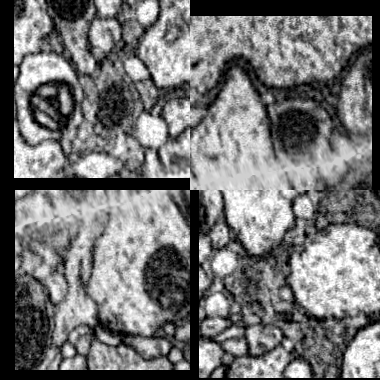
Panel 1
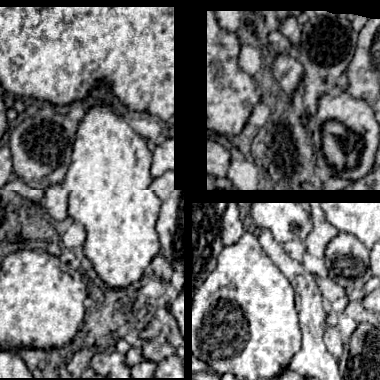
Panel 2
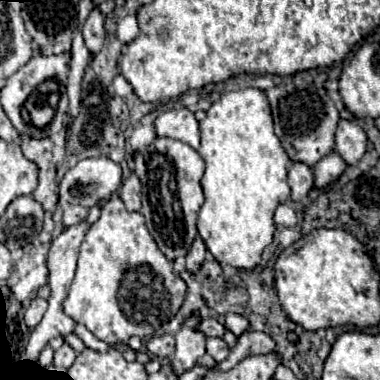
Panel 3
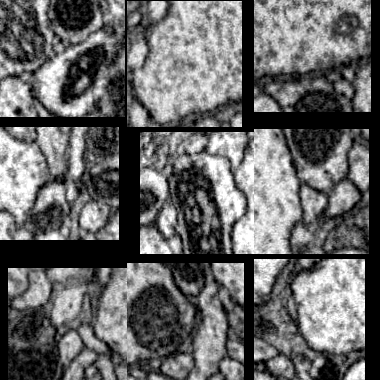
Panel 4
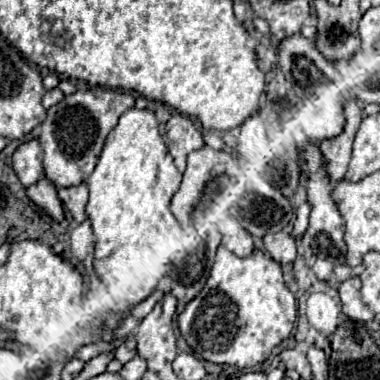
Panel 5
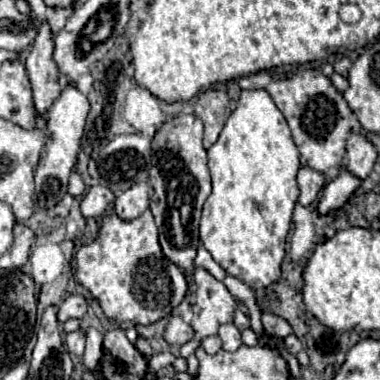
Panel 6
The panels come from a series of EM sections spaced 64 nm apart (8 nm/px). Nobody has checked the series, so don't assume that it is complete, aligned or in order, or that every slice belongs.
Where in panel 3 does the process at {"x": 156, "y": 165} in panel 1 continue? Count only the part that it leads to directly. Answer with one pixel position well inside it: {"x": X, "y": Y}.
{"x": 131, "y": 191}

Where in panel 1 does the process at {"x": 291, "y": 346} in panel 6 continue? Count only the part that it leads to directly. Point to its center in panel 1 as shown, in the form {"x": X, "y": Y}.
{"x": 262, "y": 339}

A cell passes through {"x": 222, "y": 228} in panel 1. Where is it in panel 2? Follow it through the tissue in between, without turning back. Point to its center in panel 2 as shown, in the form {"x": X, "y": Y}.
{"x": 160, "y": 268}

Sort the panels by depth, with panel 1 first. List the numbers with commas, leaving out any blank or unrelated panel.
1, 2, 3, 4, 5, 6

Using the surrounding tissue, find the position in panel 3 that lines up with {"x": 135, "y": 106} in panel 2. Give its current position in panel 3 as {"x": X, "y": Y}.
{"x": 213, "y": 75}

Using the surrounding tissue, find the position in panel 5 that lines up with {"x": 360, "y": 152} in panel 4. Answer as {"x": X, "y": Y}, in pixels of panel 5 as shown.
{"x": 30, "y": 143}

